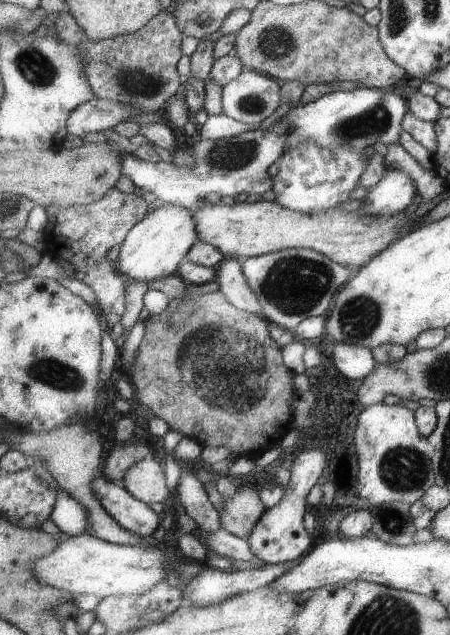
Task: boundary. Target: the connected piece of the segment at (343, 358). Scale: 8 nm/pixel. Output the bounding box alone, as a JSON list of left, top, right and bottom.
[333,342,377,381]

